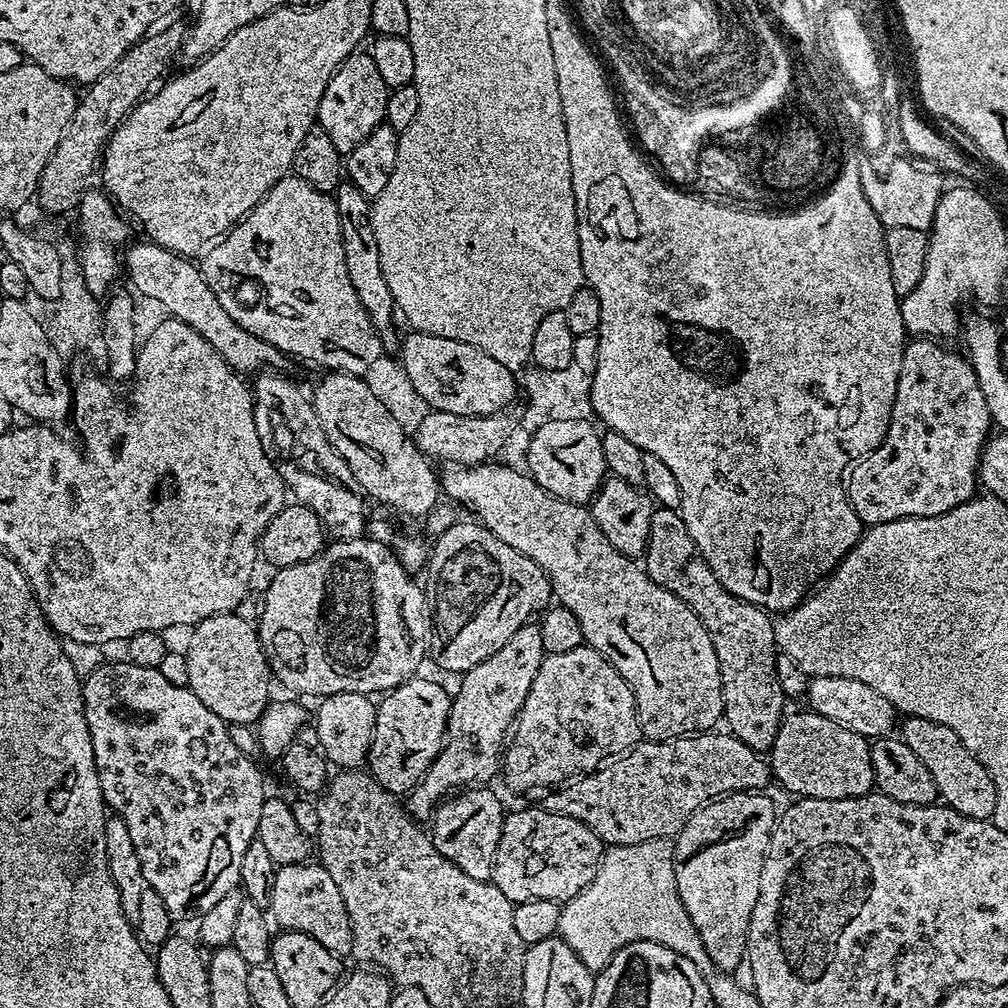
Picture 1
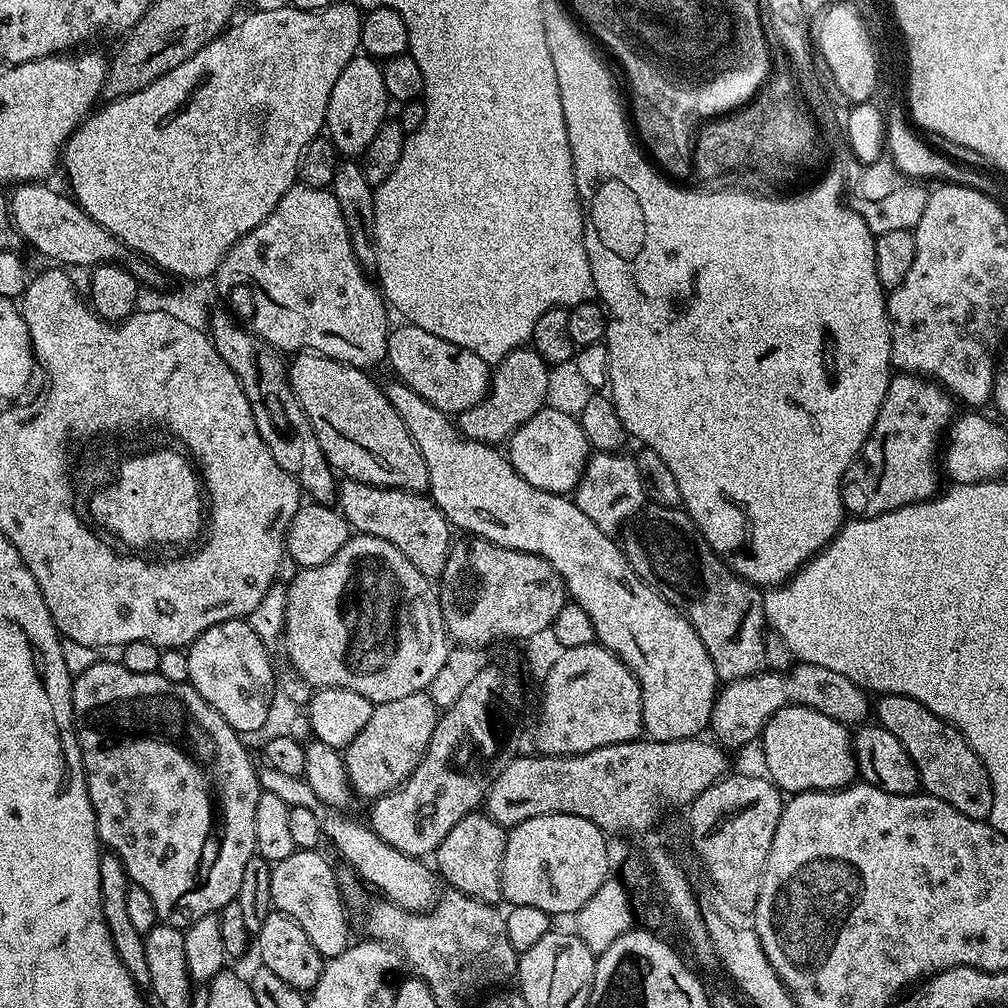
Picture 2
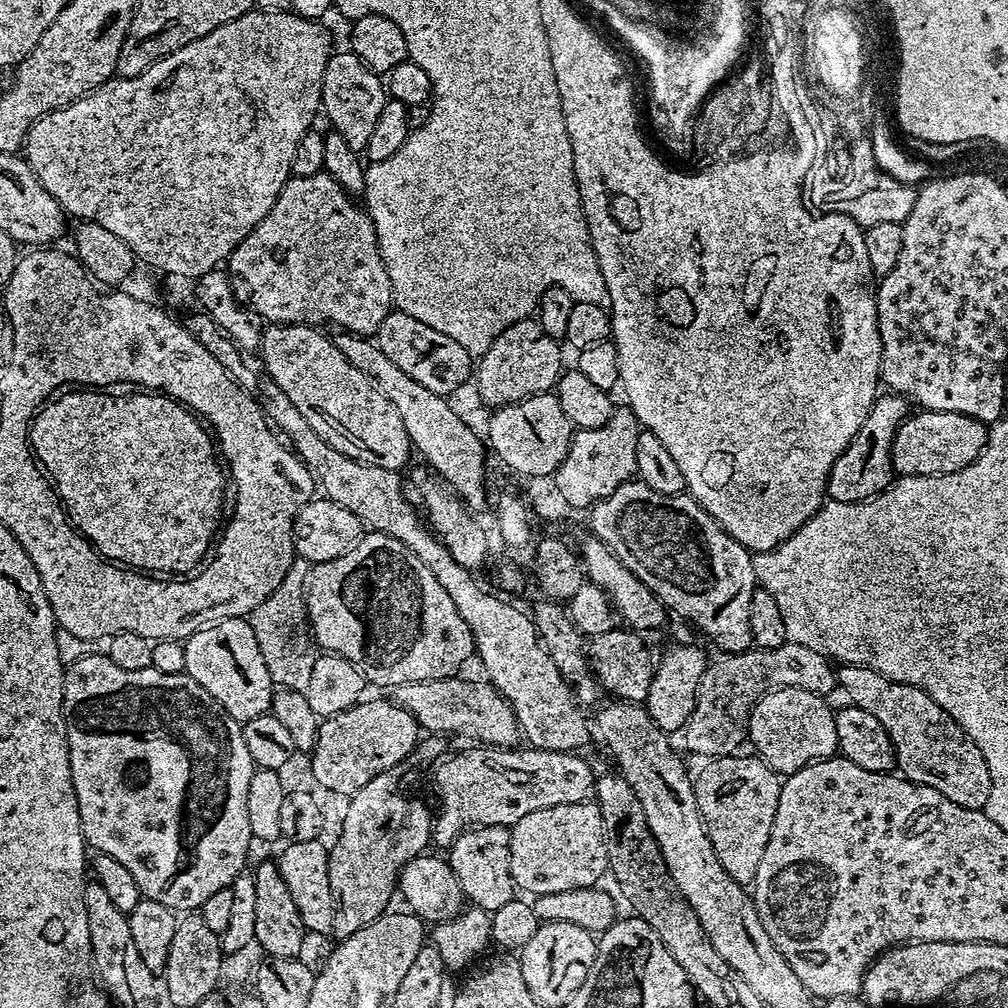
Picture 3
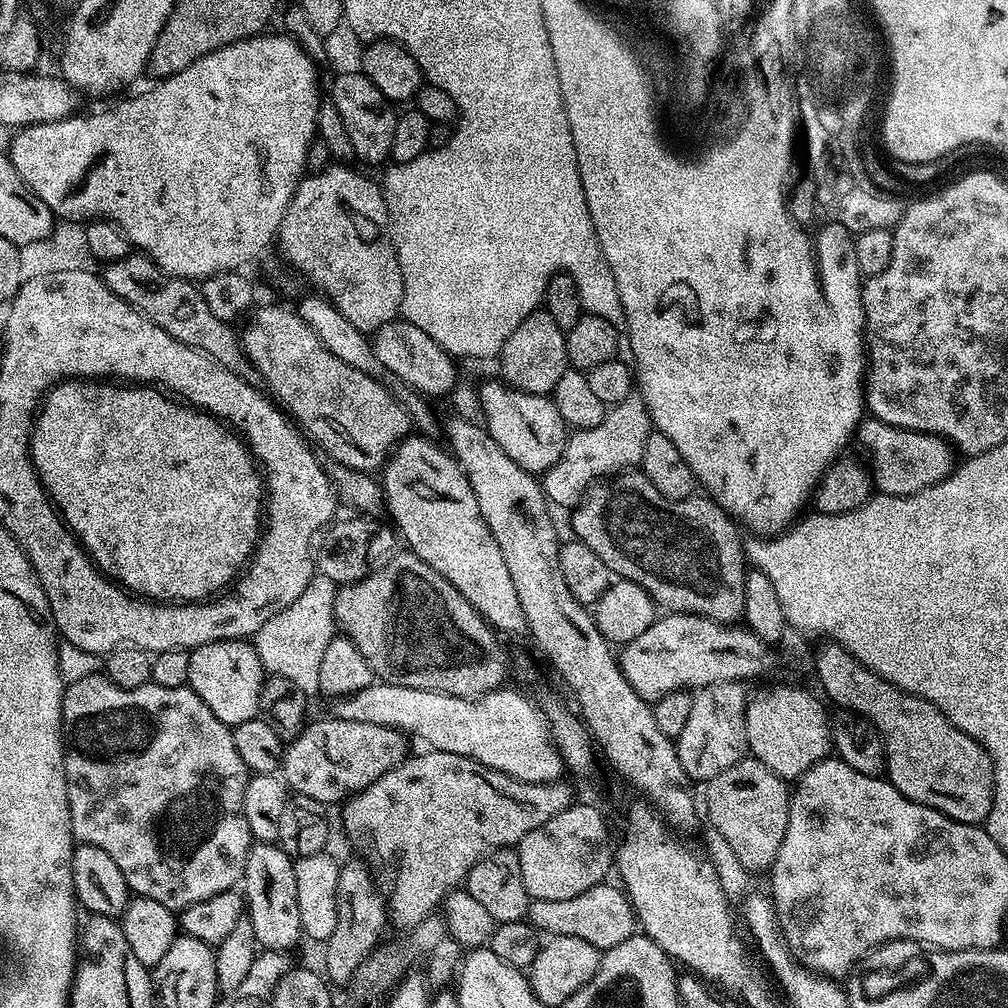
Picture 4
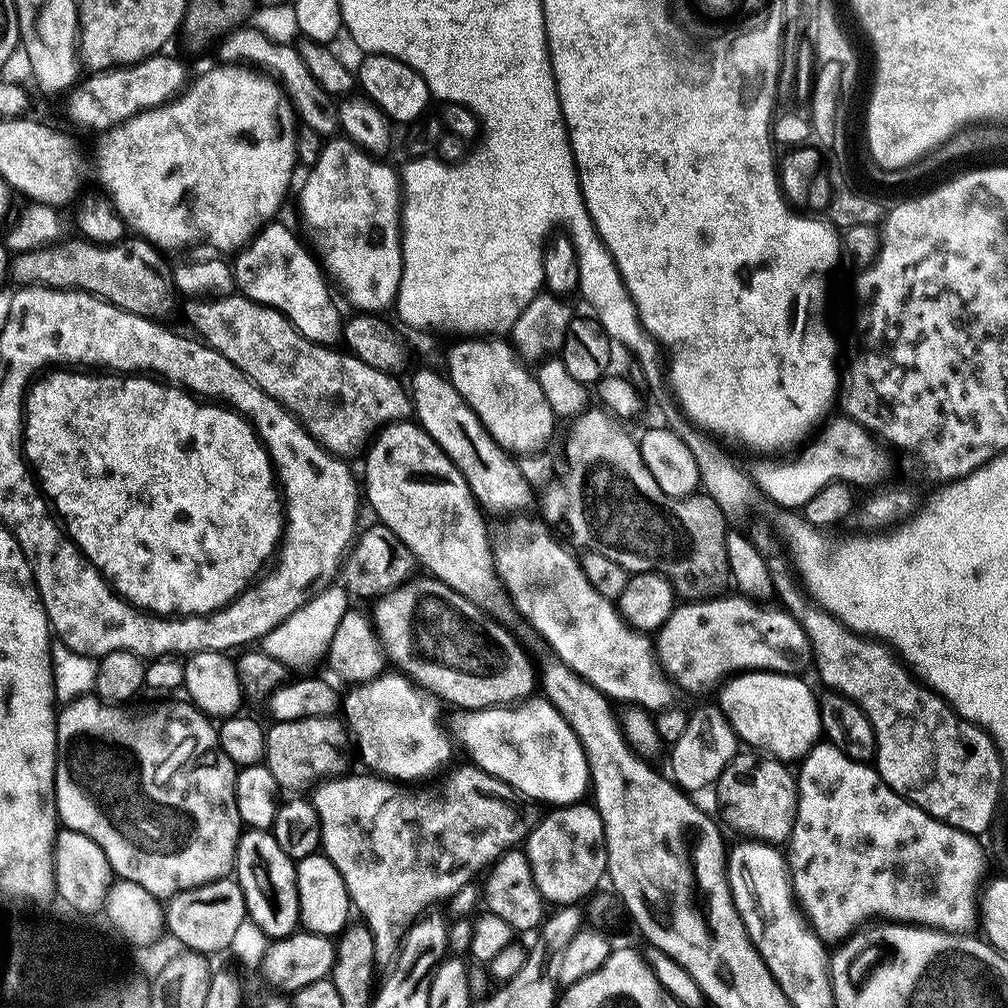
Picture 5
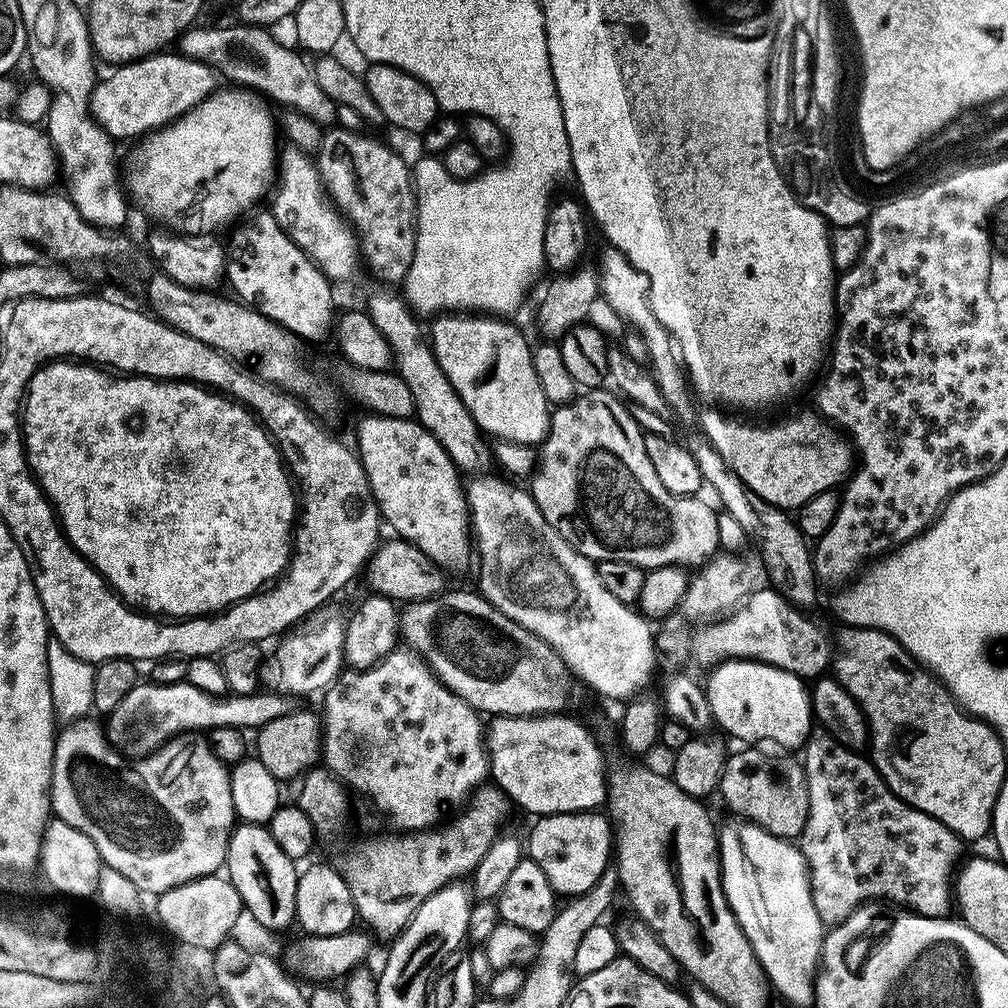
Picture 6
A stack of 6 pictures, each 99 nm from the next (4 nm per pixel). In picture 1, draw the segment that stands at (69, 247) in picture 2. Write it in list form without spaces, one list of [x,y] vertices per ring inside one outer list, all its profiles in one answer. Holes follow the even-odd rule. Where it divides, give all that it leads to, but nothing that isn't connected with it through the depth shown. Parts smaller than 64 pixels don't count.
[[[151,242],[143,243],[129,243],[128,253],[125,251],[122,256],[122,268],[126,276],[128,272],[127,283],[137,293],[140,291],[146,299],[161,304],[171,319],[186,322],[186,326],[202,334],[202,338],[206,338],[206,342],[214,346],[214,350],[232,367],[233,372],[255,373],[261,366],[267,366],[272,370],[285,367],[283,364],[286,363],[286,357],[283,352],[270,346],[270,342],[250,334],[250,330],[238,326],[238,322],[234,322],[234,318],[230,318],[230,314],[222,310],[222,302],[218,302],[214,290],[210,290],[206,278],[189,257],[180,256],[177,252],[171,252]]]

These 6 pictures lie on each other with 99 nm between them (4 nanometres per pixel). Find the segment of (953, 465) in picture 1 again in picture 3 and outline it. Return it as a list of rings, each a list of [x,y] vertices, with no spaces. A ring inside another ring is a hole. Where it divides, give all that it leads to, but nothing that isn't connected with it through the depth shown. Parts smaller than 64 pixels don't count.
[[[888,394],[877,395],[872,404],[866,422],[858,430],[858,434],[850,442],[850,446],[834,462],[832,472],[828,475],[827,495],[836,506],[859,506],[871,502],[889,491],[894,480],[892,471],[892,443],[896,432],[906,420],[904,414],[905,401],[893,398]]]

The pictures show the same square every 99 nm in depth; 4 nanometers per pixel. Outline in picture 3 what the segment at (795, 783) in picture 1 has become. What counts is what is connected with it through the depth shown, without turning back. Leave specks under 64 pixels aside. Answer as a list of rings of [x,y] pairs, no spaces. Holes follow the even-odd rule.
[[[794,692],[783,698],[769,699],[763,707],[753,711],[750,717],[750,744],[752,740],[757,754],[764,759],[761,761],[773,772],[781,777],[792,776],[819,760],[837,755],[836,717],[833,709],[824,704],[827,703],[821,697]]]

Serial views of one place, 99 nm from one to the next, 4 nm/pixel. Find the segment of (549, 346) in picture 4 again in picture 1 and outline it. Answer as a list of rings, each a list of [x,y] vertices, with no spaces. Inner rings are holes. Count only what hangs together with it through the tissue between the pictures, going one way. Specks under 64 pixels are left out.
[[[430,411],[422,424],[414,431],[416,447],[433,461],[444,464],[467,466],[495,459],[508,440],[508,430],[498,414],[486,416],[451,414]]]

